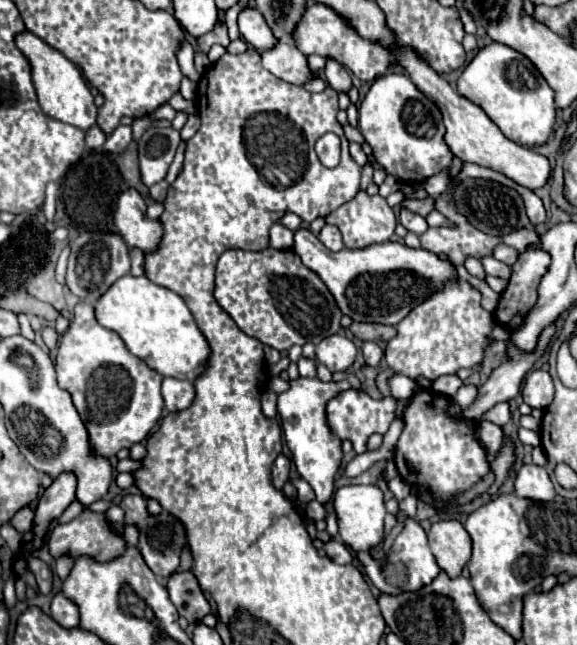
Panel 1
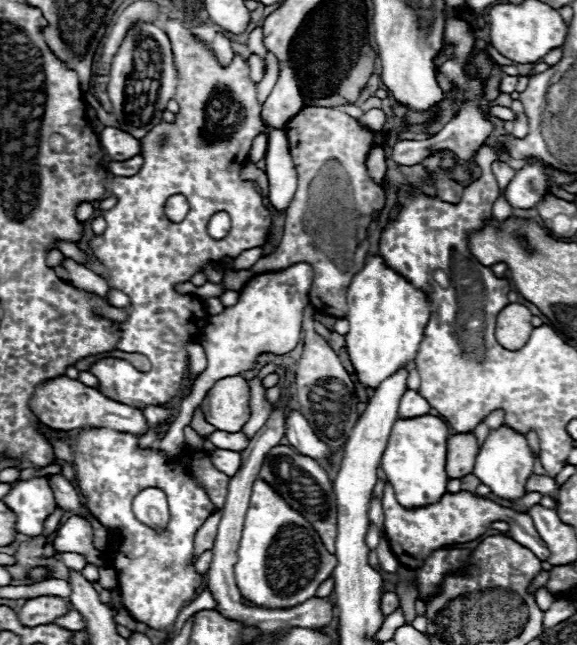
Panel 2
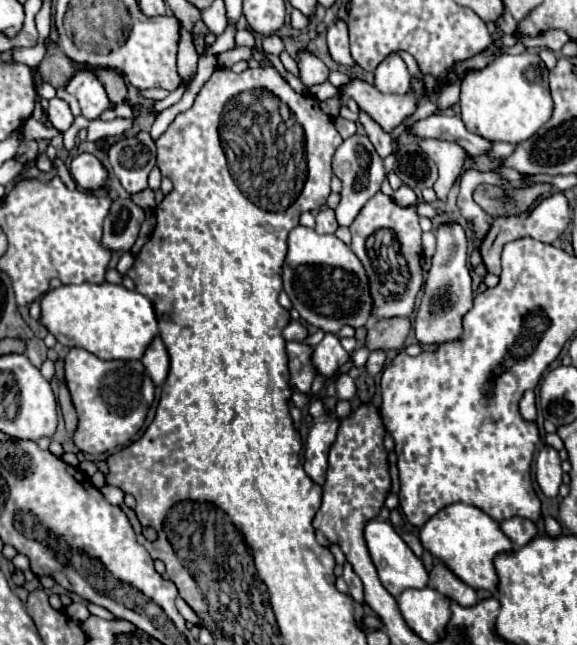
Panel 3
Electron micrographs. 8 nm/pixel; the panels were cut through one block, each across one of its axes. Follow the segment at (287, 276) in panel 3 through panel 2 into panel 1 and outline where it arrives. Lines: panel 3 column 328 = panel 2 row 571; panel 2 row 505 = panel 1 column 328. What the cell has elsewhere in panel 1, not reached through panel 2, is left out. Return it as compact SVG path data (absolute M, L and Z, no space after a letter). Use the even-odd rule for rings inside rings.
M308 228L294 232L294 250L302 262L314 270L332 296L340 310L354 322L376 322L376 324L398 324L412 308L428 300L434 292L440 292L446 282L458 280L458 272L450 260L424 248L408 248L400 242L372 244L364 250L328 250Z

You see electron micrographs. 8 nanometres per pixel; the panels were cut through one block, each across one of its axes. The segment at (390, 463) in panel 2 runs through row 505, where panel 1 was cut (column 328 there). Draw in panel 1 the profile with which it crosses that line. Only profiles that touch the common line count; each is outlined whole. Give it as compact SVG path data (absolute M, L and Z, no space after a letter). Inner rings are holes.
M350 388L346 392L340 392L326 404L326 420L330 426L330 432L338 440L350 440L356 454L366 452L366 440L372 434L386 434L390 422L394 420L394 410L396 410L396 400L386 396L382 400L372 400L364 390Z

